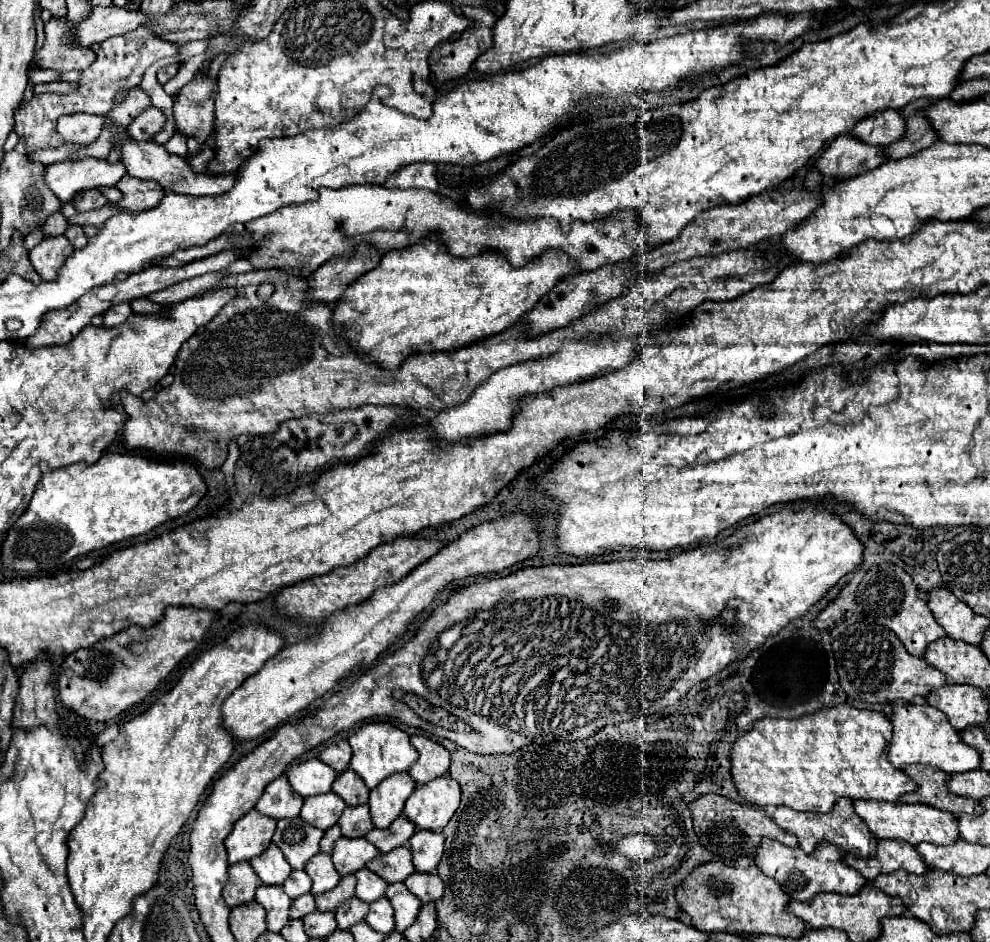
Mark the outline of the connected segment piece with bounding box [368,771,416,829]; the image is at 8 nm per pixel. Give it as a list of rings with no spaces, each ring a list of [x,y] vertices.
[[[404,771],[404,773],[394,773],[386,777],[378,787],[370,791],[370,801],[368,801],[370,815],[378,829],[388,827],[402,813],[404,803],[414,791],[414,787],[416,783]]]

